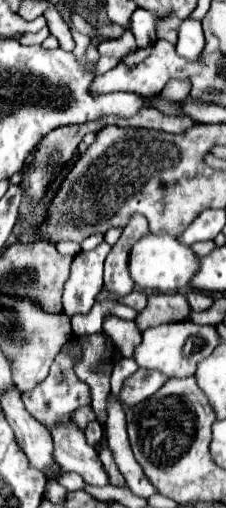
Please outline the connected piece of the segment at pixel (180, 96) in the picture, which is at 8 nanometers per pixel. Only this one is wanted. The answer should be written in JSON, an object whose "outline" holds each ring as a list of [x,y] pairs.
{"outline":[[[171,80],[163,90],[161,90],[161,98],[165,100],[173,100],[173,102],[181,102],[189,96],[189,84],[181,82],[181,80]]]}

